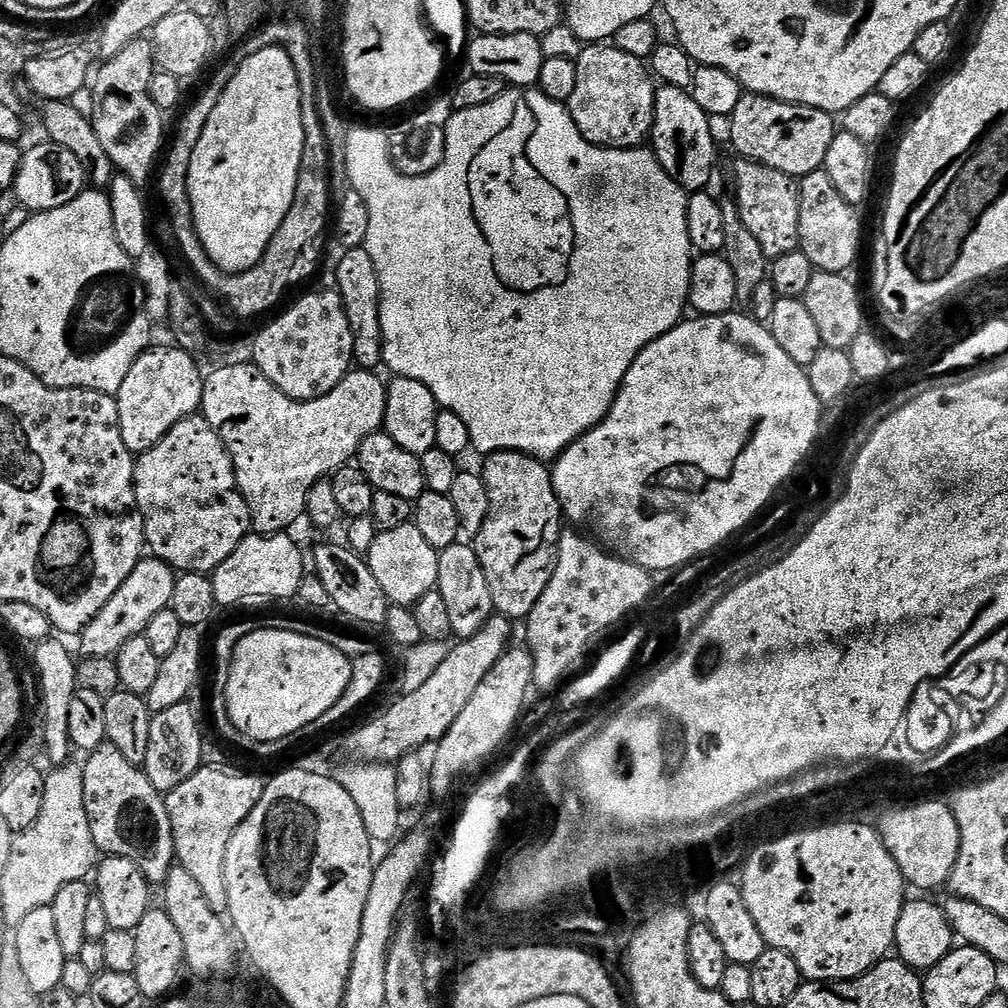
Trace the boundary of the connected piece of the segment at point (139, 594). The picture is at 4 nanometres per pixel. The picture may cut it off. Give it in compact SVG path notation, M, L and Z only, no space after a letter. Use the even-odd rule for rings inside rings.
M140 559L138 566L134 566L130 578L126 578L126 582L118 586L114 598L110 598L110 602L106 602L100 613L90 621L83 632L79 633L78 640L81 650L84 651L83 655L112 658L117 650L126 646L126 642L130 642L130 638L142 636L146 626L150 626L150 618L154 618L154 614L171 605L176 577L174 569L163 560Z

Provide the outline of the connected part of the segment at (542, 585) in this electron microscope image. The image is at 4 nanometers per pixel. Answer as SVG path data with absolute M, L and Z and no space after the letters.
M494 452L487 457L482 467L484 485L490 498L490 506L479 539L488 540L491 548L483 549L486 582L490 588L493 609L511 620L527 619L539 598L545 593L552 580L552 570L559 556L562 513L560 503L554 494L554 482L549 465L543 460L535 460L525 452Z

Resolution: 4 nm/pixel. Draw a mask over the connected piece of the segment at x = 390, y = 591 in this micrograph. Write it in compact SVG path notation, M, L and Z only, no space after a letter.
M415 522L403 524L394 530L377 531L376 541L366 559L374 578L378 578L378 586L382 586L389 601L396 606L414 606L440 583L440 552L426 542Z

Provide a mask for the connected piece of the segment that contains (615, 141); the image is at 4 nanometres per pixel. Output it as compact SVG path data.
M631 54L617 57L616 64L596 60L593 64L579 65L577 86L572 96L575 111L579 113L576 125L581 134L599 148L639 148L651 132L653 135L657 123L658 84L641 57Z

